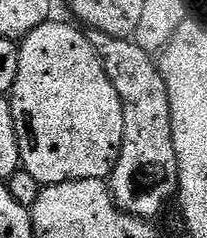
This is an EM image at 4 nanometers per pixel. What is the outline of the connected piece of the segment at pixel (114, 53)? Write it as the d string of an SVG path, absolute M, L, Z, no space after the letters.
M89 31L88 37L123 105L123 141L111 176L113 200L126 215L156 220L161 211L161 199L176 200L179 185L179 165L171 137L171 109L165 78L161 76L158 60L141 49L132 38L116 39L102 31Z

